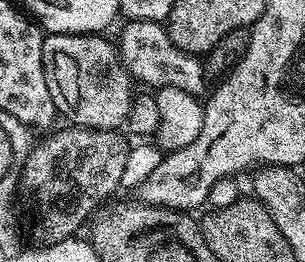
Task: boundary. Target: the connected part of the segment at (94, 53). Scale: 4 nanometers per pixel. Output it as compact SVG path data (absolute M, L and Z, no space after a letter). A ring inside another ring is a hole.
M52 33L43 38L43 70L49 95L55 104L55 112L60 118L68 117L72 126L85 129L118 130L126 126L127 116L133 102L133 78L120 60L119 50L114 40L106 41L106 36L89 33Z

